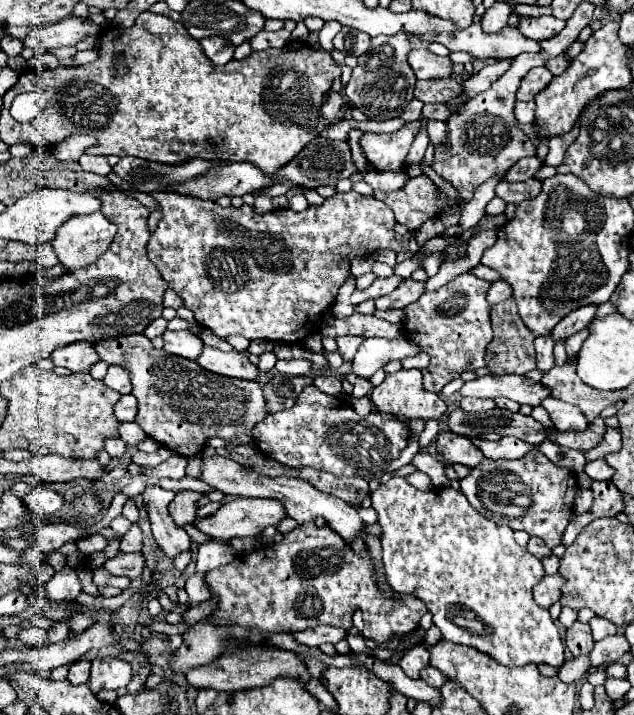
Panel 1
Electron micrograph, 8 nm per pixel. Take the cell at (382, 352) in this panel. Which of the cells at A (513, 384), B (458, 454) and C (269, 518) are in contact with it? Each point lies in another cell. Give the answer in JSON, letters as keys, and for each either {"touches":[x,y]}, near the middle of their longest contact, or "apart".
{"A":"apart","B":"apart","C":"apart"}

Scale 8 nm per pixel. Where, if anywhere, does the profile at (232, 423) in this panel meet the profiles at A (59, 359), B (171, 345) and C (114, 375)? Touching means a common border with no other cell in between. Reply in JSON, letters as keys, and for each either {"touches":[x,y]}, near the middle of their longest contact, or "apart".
{"A":{"touches":[95,350]},"B":{"touches":[178,355]},"C":{"touches":[128,373]}}

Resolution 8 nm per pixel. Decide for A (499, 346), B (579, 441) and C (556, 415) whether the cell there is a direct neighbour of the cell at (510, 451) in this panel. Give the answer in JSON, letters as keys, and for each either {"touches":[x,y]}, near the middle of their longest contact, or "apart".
{"A":"apart","B":"apart","C":"apart"}

